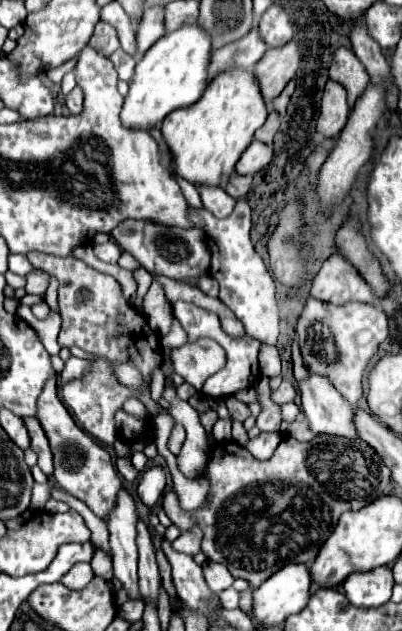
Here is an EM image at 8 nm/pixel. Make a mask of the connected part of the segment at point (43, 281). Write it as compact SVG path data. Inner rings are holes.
M33 270L25 278L27 278L27 284L25 284L27 294L43 294L49 286L49 274L43 270Z

